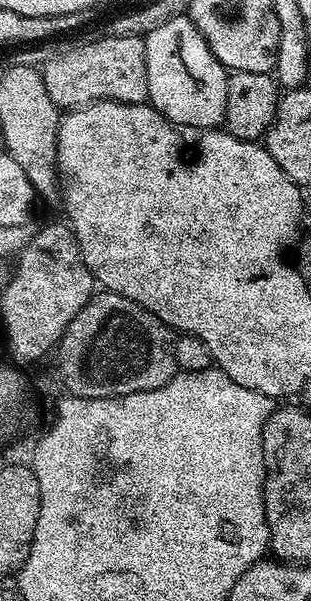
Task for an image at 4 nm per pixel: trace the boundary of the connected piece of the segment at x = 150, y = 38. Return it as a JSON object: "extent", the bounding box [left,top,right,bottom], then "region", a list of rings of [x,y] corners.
{"extent":[144,16,229,130],"region":[[[178,16],[159,24],[144,35],[147,60],[148,105],[178,128],[203,130],[222,125],[227,104],[229,74],[188,16]]]}

